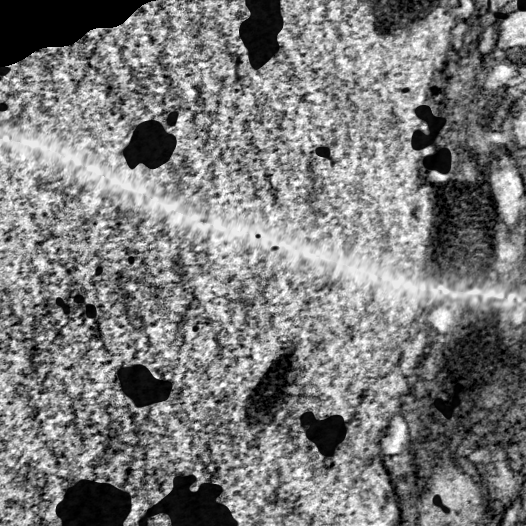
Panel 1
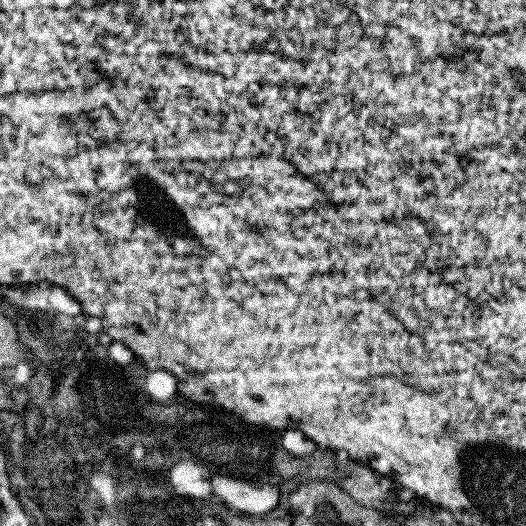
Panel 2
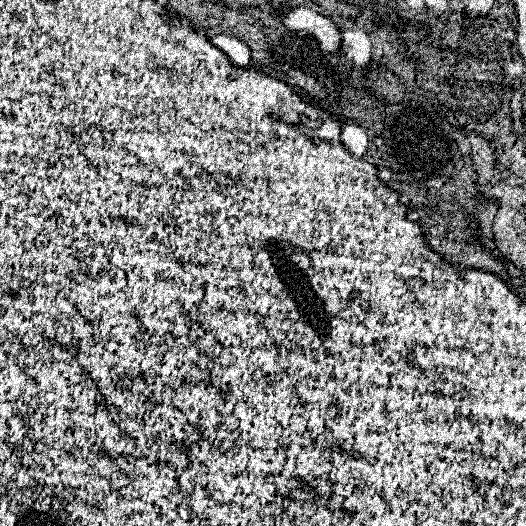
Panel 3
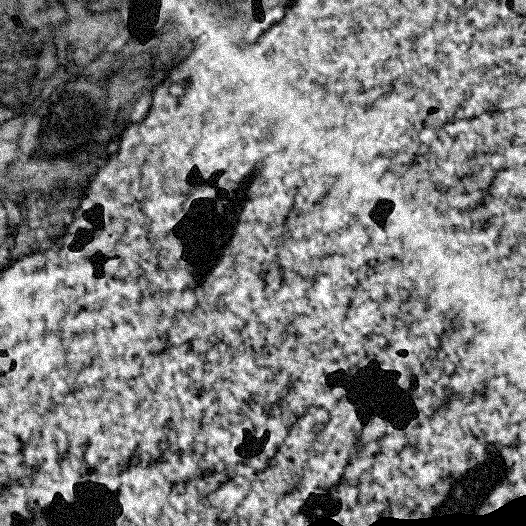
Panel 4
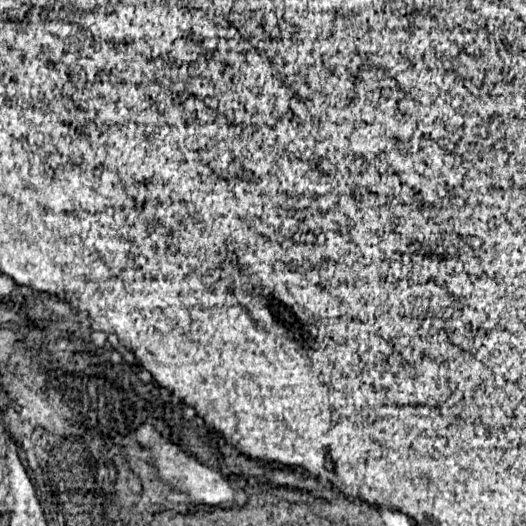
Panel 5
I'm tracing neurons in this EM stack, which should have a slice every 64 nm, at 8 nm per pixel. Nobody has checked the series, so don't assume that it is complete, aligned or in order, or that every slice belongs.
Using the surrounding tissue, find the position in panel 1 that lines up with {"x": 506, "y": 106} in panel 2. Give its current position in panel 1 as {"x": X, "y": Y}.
{"x": 59, "y": 72}

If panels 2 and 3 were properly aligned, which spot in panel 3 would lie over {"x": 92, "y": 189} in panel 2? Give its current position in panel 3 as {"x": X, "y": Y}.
{"x": 379, "y": 349}

